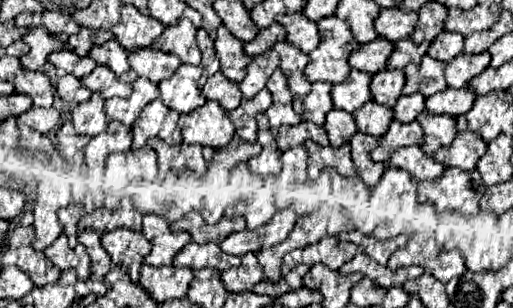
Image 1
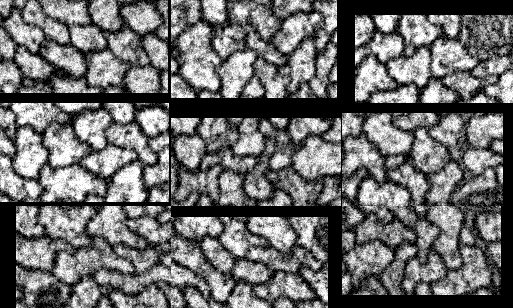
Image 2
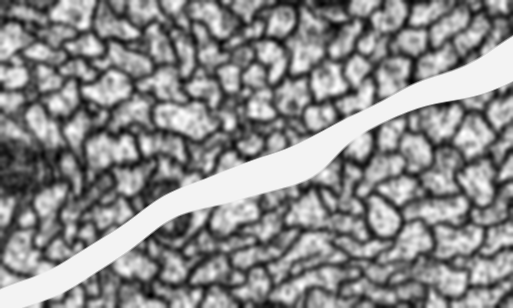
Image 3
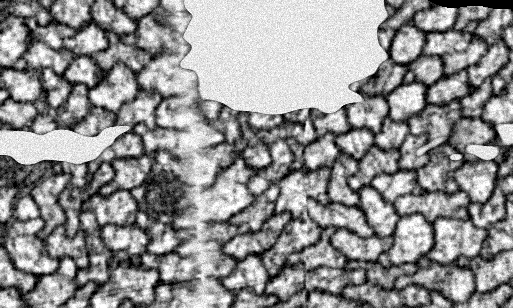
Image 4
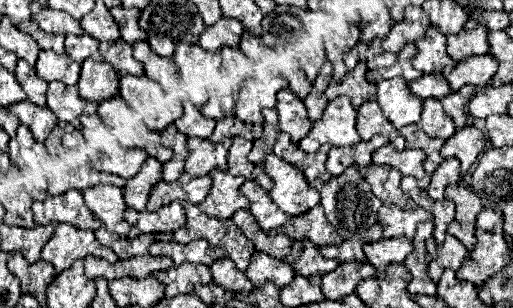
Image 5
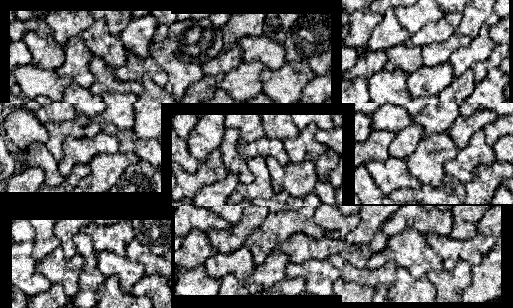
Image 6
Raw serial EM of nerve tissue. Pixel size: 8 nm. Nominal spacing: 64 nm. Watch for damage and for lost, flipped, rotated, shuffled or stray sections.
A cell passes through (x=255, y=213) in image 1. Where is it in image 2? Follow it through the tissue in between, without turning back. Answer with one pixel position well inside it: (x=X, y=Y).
(x=236, y=239)

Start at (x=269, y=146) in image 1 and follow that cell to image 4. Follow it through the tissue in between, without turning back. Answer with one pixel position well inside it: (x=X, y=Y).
(x=256, y=154)

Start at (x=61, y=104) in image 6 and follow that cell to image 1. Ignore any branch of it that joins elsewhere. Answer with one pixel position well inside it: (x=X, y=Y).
(x=90, y=118)

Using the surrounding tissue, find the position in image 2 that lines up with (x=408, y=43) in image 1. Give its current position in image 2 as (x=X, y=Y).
(x=126, y=39)

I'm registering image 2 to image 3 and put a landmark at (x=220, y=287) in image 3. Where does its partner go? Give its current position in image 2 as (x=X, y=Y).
(x=279, y=299)

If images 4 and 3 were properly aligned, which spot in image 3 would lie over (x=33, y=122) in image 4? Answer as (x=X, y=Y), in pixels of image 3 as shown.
(x=25, y=108)

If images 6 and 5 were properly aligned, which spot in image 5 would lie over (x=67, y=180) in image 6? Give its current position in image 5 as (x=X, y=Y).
(x=419, y=191)

